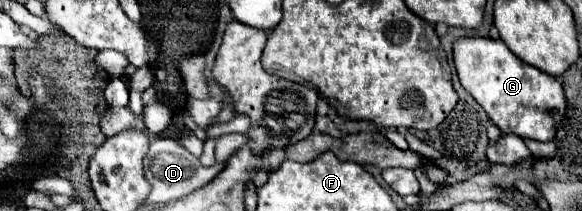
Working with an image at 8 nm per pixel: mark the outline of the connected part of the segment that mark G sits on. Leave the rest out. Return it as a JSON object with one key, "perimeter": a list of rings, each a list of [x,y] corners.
{"perimeter":[[[461,37],[453,43],[453,61],[461,85],[487,111],[503,133],[517,133],[535,141],[551,141],[565,115],[565,93],[553,75],[527,65],[501,39]]]}

